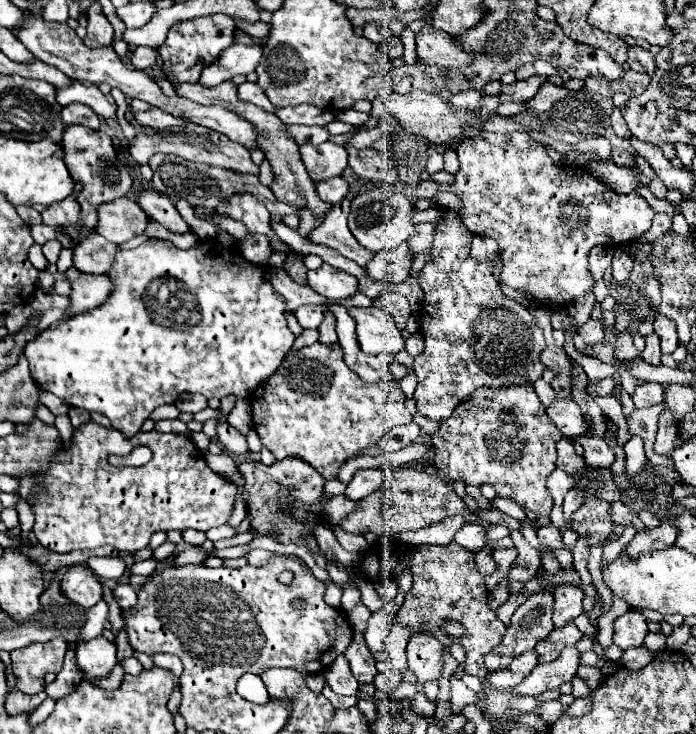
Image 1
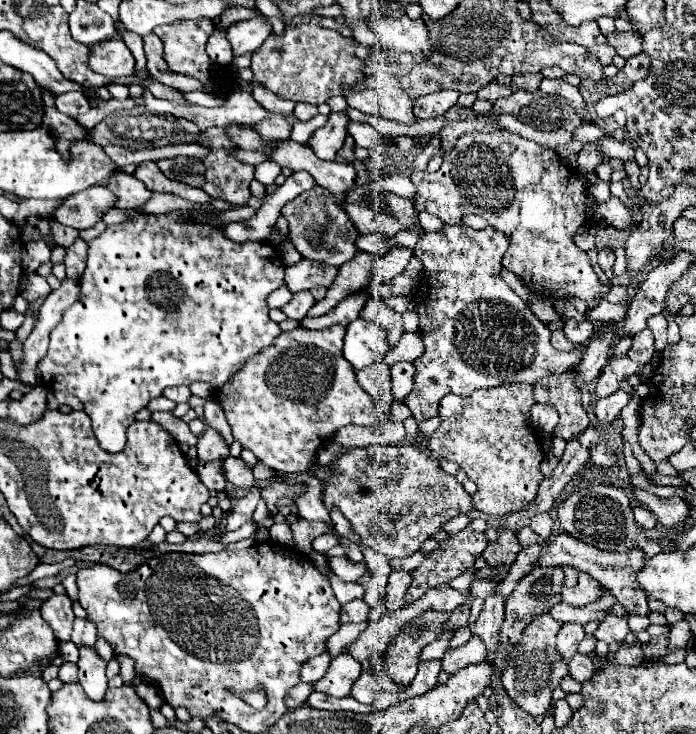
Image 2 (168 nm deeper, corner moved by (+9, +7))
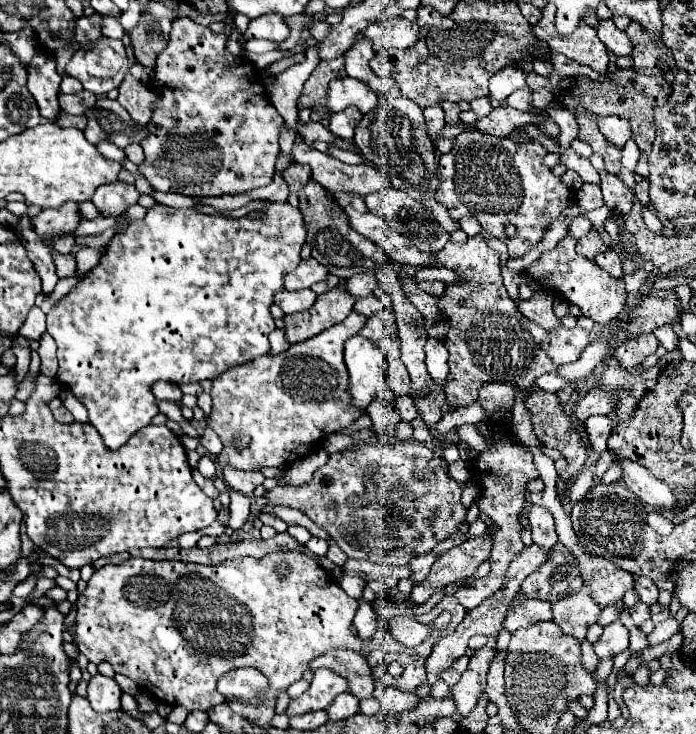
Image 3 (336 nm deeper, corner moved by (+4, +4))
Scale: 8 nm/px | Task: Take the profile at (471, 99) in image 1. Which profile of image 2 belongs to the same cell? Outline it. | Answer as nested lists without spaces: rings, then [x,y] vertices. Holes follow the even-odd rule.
[[[441,90],[427,96],[421,96],[413,104],[413,112],[417,120],[431,120],[443,116],[459,98],[459,92],[455,90]]]

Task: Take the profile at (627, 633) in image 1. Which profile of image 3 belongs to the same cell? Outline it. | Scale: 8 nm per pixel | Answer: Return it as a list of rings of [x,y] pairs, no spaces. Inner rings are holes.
[[[620,621],[606,625],[602,637],[594,643],[594,651],[598,657],[614,657],[626,649],[628,649],[628,629]]]

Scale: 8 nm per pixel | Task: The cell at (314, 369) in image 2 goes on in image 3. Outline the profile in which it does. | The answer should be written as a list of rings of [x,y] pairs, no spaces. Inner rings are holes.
[[[350,313],[342,323],[336,327],[330,327],[328,331],[322,331],[306,341],[290,345],[288,351],[278,355],[260,355],[250,363],[244,363],[240,367],[232,367],[224,371],[224,375],[216,377],[212,383],[212,413],[210,413],[210,427],[220,435],[224,449],[218,455],[220,465],[224,467],[230,463],[236,469],[252,471],[258,465],[264,467],[278,467],[286,469],[292,461],[298,457],[310,453],[312,449],[320,447],[326,437],[332,433],[350,427],[356,419],[366,415],[364,409],[352,405],[352,395],[348,393],[348,371],[344,367],[344,343],[352,335],[360,333],[364,327],[366,317],[358,313]],[[244,433],[250,437],[250,443],[246,449],[236,449],[234,441],[236,435]]]

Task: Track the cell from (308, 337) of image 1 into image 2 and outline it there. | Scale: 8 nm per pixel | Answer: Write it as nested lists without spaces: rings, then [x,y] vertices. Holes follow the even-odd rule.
[[[357,292],[357,294],[351,294],[347,296],[345,300],[341,300],[329,316],[323,316],[323,318],[307,318],[301,322],[301,326],[305,328],[327,328],[331,324],[337,324],[337,322],[351,322],[355,318],[359,318],[359,312],[363,310],[365,302],[369,300],[369,294],[367,292]]]

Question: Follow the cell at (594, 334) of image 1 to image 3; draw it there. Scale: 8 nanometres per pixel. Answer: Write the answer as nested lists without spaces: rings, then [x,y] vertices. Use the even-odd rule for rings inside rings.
[[[558,327],[550,333],[550,341],[544,343],[544,349],[548,351],[548,355],[556,365],[566,365],[576,361],[588,343],[590,343],[590,331],[580,327],[574,329]]]

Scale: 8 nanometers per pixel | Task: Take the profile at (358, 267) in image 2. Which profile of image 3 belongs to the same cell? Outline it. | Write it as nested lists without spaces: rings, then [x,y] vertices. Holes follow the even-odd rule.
[[[340,281],[334,289],[320,295],[308,311],[284,317],[284,329],[286,329],[288,341],[290,343],[304,341],[304,339],[318,335],[320,331],[344,321],[346,315],[352,311],[356,299],[358,297],[354,297],[346,291],[346,283]]]

